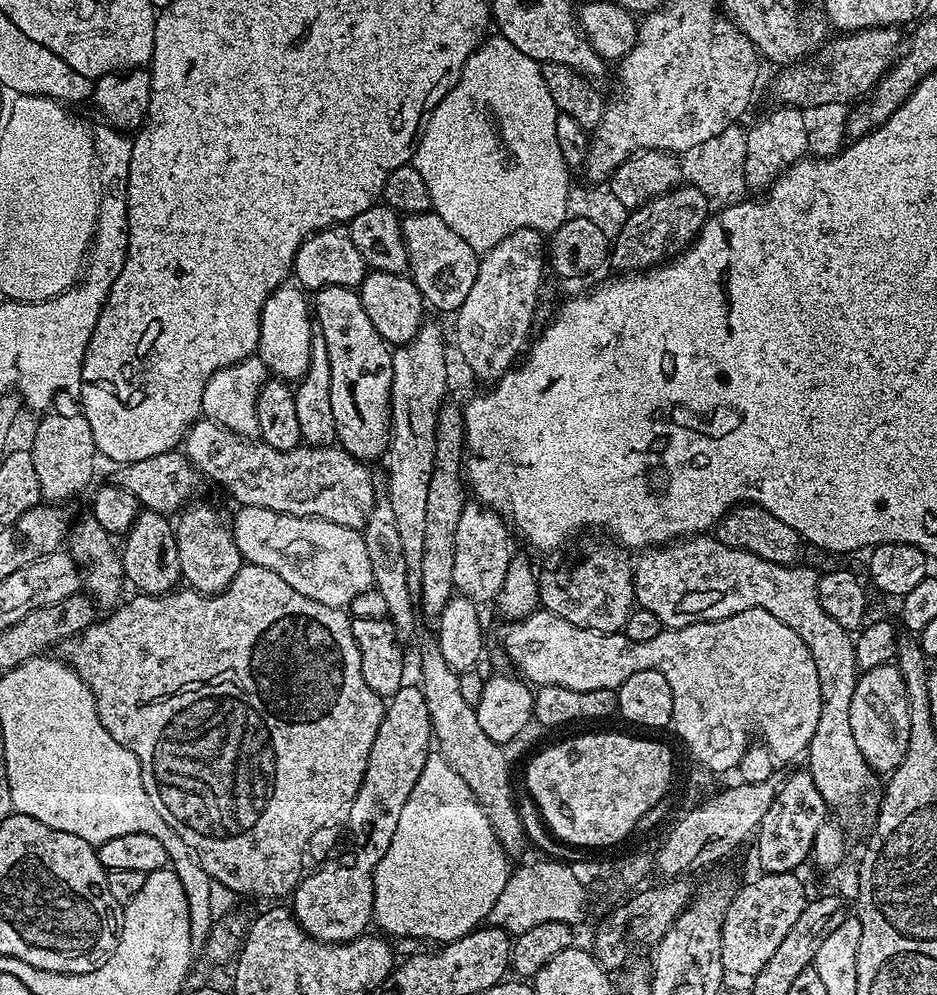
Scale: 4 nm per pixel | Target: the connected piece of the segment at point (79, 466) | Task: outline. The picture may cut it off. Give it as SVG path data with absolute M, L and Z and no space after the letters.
M49 411L39 417L40 425L32 436L32 444L30 443L40 494L48 502L64 502L60 500L78 495L91 482L92 475L96 472L96 460L98 461L90 422L86 422L83 414L71 416L68 412L56 411Z

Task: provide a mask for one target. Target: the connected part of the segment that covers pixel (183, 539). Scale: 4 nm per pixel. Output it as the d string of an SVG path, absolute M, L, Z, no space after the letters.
M195 504L185 507L179 513L180 521L174 524L180 575L191 591L200 592L203 596L216 596L234 582L238 570L246 562L240 557L226 516L224 520L223 514L208 504Z

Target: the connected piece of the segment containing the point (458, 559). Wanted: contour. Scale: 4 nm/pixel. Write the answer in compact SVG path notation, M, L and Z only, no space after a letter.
M479 502L465 503L454 534L454 589L459 595L479 606L495 601L514 555L511 535L509 521L501 513Z

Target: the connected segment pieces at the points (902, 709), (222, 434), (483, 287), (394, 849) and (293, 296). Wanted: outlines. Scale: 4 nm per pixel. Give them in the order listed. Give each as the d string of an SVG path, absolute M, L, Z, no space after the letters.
M895 663L871 668L857 679L854 698L850 698L850 731L873 772L890 774L902 762L910 742L910 710L906 702L906 682Z
M197 420L188 429L182 441L185 455L203 477L214 480L236 500L240 506L262 506L263 509L278 513L294 514L295 517L318 517L326 521L337 522L347 528L363 529L368 512L375 501L372 489L372 472L369 465L341 448L339 445L310 447L301 444L294 450L276 450L266 446L261 440L251 440L225 427L218 426L212 420Z
M523 228L507 235L480 259L478 275L454 319L456 352L479 383L495 385L513 367L518 352L529 341L540 288L546 272L546 240L543 233Z
M430 754L426 758L426 766L422 766L422 774L418 774L418 782L414 782L414 790L410 790L410 798L406 798L406 806L402 806L402 814L398 818L398 830L394 830L394 839L390 841L390 850L378 862L374 874L374 906L372 907L372 918L381 933L392 936L413 936L416 940L440 940L436 942L447 942L457 940L463 936L469 936L487 921L494 902L498 902L498 894L502 894L502 886L506 886L510 871L509 853L498 842L494 830L490 826L490 818L485 814L484 808L474 798L470 786L462 782L458 770L446 762L446 758L439 754Z
M285 282L275 288L266 298L260 315L260 341L256 347L259 358L273 377L285 382L301 380L310 366L310 334L314 327L314 316L310 311L310 300L295 283Z

